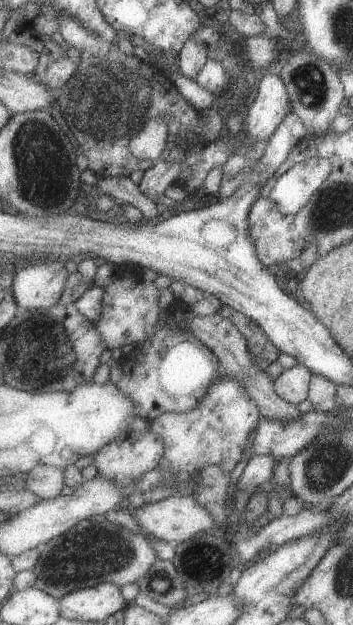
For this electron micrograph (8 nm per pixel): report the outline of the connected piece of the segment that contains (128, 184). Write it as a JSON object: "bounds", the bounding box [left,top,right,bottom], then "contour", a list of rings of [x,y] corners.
{"bounds":[99,175,160,219],"contour":[[[122,175],[121,178],[101,178],[99,187],[117,202],[139,207],[148,219],[160,214],[160,206],[128,175]]]}

